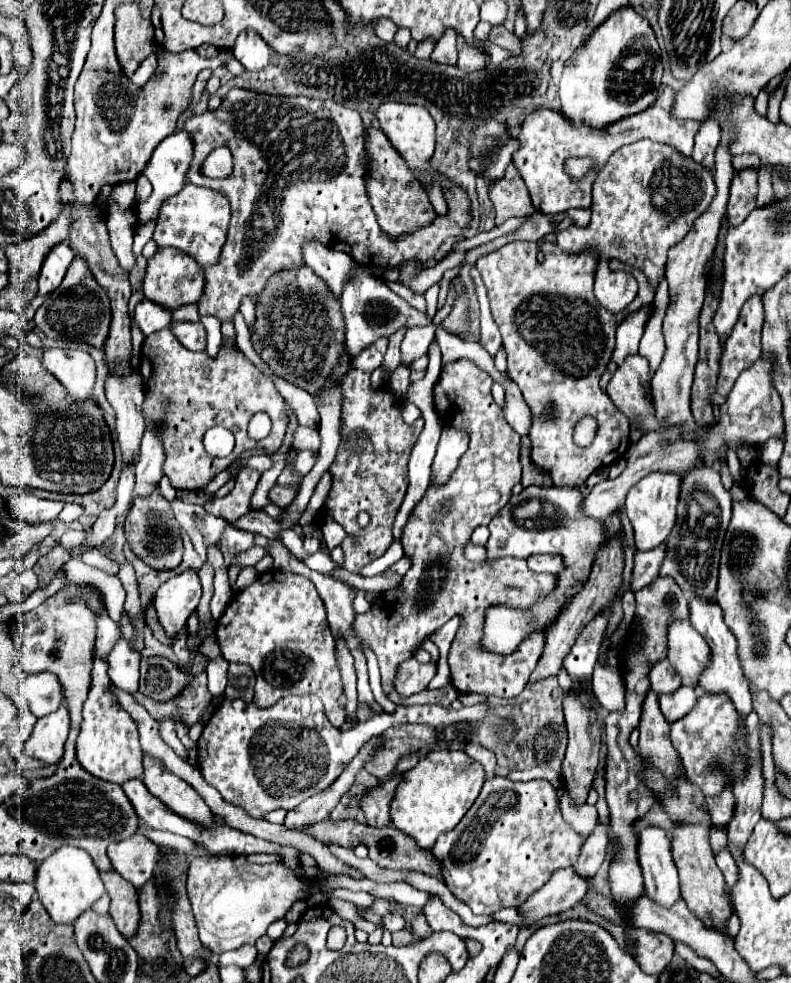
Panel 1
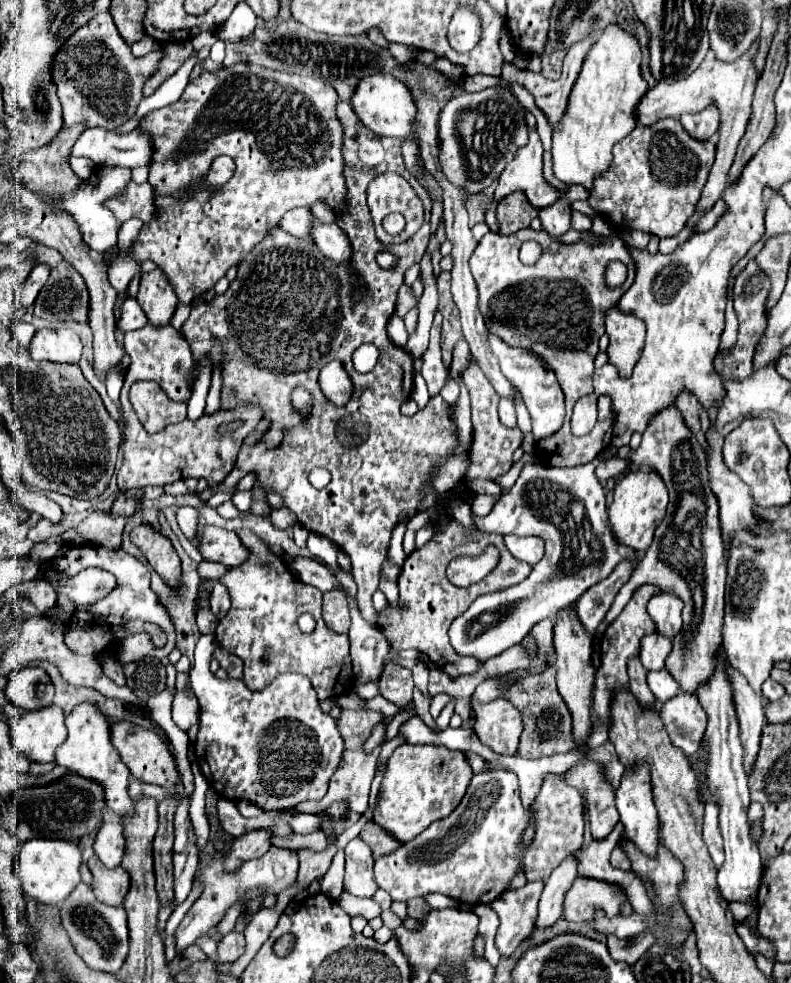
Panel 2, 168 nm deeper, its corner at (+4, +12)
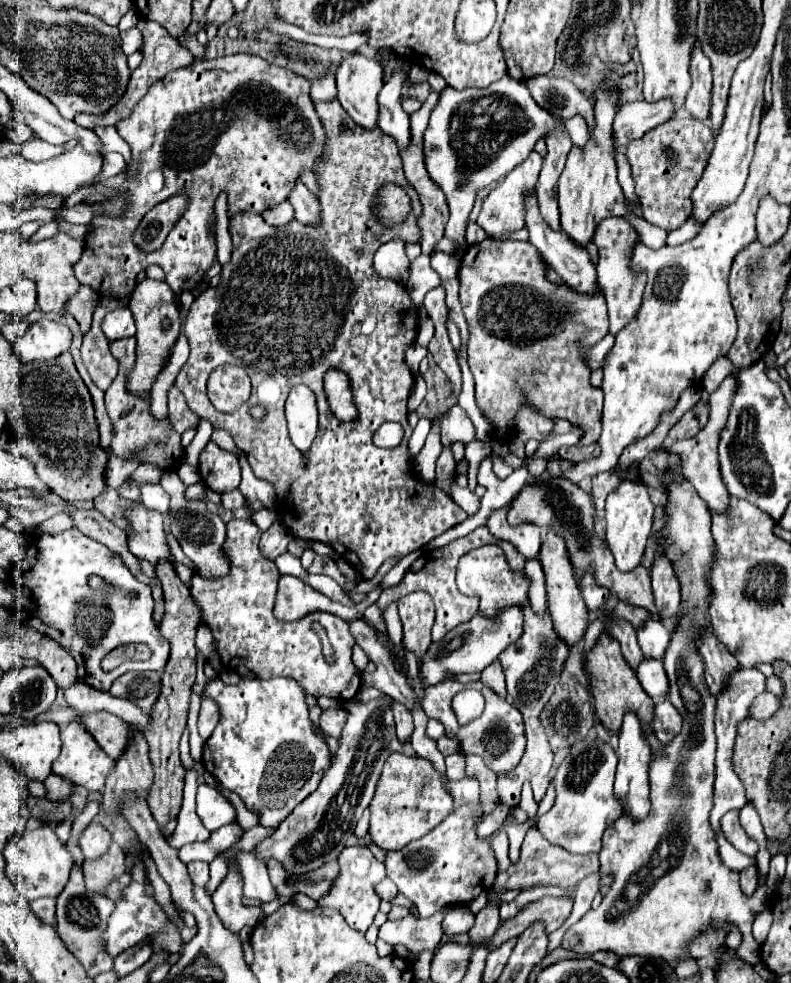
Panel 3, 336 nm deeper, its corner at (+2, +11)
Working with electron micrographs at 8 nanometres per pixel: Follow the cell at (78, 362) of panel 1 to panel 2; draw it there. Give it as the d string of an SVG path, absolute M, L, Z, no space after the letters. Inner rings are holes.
M60 328L60 330L36 330L30 346L30 356L34 360L50 360L50 362L68 362L76 364L82 354L82 342L76 332Z

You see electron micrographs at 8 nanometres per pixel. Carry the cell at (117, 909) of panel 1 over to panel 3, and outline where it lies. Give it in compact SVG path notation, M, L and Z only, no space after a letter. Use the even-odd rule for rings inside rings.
M112 843L108 853L94 861L84 861L84 881L92 893L102 895L104 889L126 871L126 855L120 845Z

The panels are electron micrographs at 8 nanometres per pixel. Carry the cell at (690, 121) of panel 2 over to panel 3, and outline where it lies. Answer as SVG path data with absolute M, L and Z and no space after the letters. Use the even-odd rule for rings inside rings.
M696 47L696 53L692 53L692 87L688 91L684 107L694 119L708 121L710 97L712 97L710 61L702 53L702 49Z

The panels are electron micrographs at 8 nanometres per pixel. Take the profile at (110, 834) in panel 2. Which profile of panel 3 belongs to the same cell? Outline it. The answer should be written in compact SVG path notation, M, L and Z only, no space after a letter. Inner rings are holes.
M94 821L86 827L86 831L80 837L80 849L84 851L86 859L100 859L104 853L108 853L110 843L112 843L110 831Z

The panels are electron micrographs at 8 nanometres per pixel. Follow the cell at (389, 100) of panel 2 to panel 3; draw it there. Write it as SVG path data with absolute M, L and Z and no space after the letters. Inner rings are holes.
M360 53L348 55L336 71L336 85L338 85L338 99L346 109L346 113L352 117L352 121L372 131L378 123L378 93L384 87L384 67L378 61L368 59Z

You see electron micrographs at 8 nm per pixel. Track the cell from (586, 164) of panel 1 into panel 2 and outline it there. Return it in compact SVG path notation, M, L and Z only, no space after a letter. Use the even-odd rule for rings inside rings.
M610 24L584 60L582 72L572 88L562 128L552 134L554 176L564 184L580 184L588 192L594 180L612 164L612 146L634 128L634 110L646 94L648 84L640 76L640 46L632 32Z

